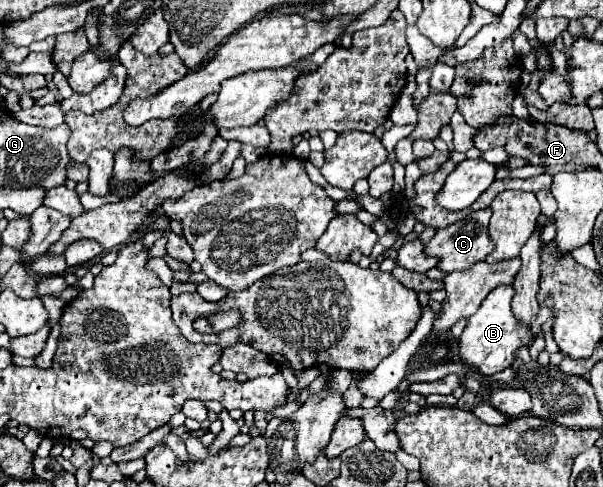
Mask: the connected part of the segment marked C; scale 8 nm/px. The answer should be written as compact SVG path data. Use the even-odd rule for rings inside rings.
M481 209L481 211L473 211L469 213L465 219L445 227L445 229L439 229L435 233L435 237L425 243L425 249L423 253L425 255L431 255L431 257L437 257L439 263L437 263L437 269L443 271L443 273L453 273L453 271L463 271L463 269L469 269L471 265L475 265L477 261L485 261L485 257L493 251L495 243L487 237L487 221L491 217L491 209Z

